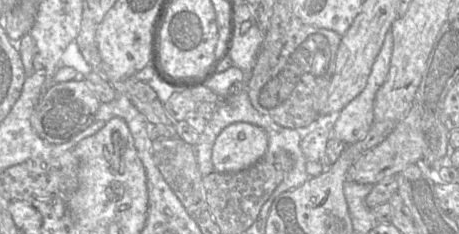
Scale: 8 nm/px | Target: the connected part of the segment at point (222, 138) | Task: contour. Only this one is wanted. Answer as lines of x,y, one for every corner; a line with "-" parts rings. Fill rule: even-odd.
236,122
225,127
212,148
217,173
236,173
263,159
268,147
267,132
254,124

